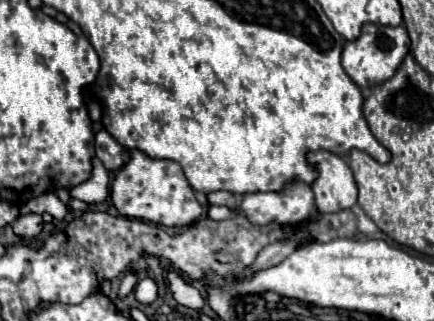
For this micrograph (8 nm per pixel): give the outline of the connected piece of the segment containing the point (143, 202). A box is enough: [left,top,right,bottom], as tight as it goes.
[112,151,202,227]

